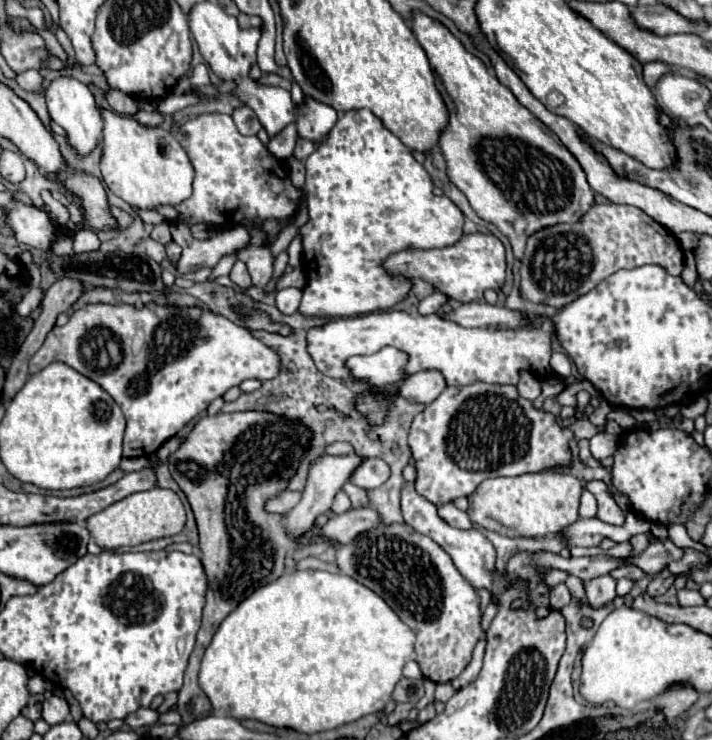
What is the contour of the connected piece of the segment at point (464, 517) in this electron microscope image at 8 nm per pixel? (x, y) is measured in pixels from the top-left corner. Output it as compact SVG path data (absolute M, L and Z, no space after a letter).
M446 503L446 505L438 507L438 513L448 525L452 525L456 529L472 529L472 521L470 521L468 513L456 509L452 503Z

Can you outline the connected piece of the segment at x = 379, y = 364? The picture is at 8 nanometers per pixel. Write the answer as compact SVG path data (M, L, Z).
M384 347L378 353L372 353L372 355L358 355L358 357L350 357L348 359L348 367L350 367L352 375L370 379L370 383L374 387L382 387L386 383L394 383L394 381L406 377L404 371L402 371L404 365L406 365L406 355L402 351L398 351L398 349L394 349L394 347Z

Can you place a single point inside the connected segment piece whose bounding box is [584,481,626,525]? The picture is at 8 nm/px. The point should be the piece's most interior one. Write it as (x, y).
(609, 512)

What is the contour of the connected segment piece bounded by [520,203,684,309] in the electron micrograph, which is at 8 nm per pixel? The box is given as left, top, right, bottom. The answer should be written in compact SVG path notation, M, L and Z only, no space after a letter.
M614 203L594 205L574 225L552 225L528 237L520 265L520 295L532 303L562 309L586 295L608 275L642 265L660 265L670 275L680 275L684 255L676 237L636 207Z

